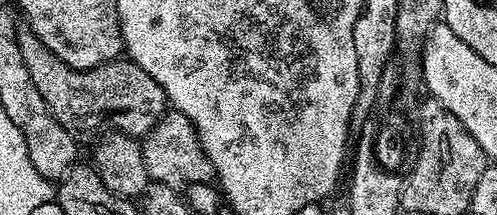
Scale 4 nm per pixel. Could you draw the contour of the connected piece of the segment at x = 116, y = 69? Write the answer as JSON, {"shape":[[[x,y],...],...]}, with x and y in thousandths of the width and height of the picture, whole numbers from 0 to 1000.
{"shape":[[[42,121],[36,140],[36,214],[44,233],[44,274],[52,284],[52,326],[60,326],[60,363],[68,400],[76,400],[76,437],[85,437],[97,516],[147,623],[221,595],[227,619],[288,642],[340,516],[342,488],[326,400],[318,400],[286,307],[262,274],[225,279],[193,316],[143,316],[56,121]]]}

